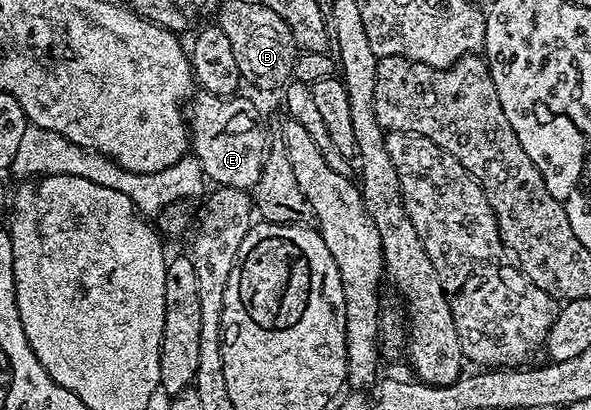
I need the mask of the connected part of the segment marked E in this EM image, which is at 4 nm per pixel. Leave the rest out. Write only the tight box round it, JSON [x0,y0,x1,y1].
[185,91,269,190]

